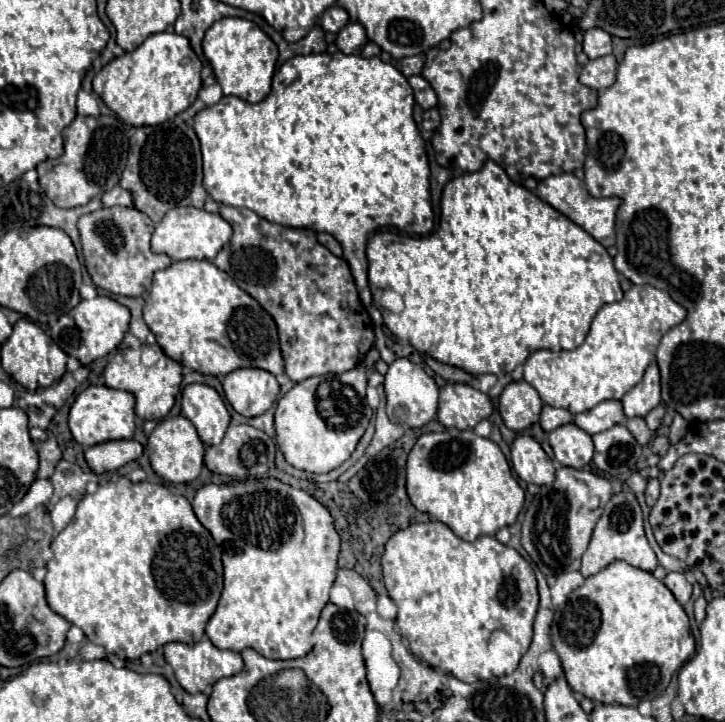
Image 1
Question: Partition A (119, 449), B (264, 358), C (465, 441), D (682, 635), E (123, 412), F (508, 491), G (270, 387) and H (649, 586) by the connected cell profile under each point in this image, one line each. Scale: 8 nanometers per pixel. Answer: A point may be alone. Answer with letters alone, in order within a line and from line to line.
A
B
C F
D H
E
G

